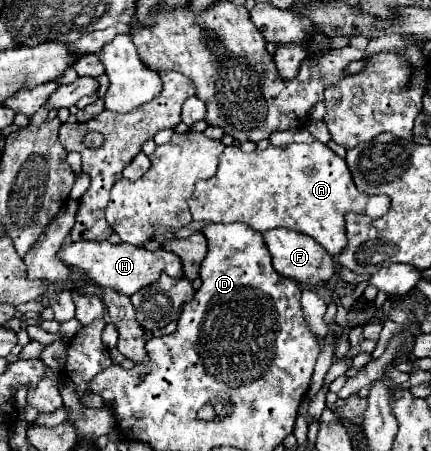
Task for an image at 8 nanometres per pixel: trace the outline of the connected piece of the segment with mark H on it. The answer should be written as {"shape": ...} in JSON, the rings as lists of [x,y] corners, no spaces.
{"shape":[[[80,240],[80,242],[72,242],[72,244],[64,246],[58,252],[58,258],[64,264],[68,264],[70,268],[82,270],[100,288],[112,288],[112,290],[126,294],[126,296],[132,296],[142,286],[156,282],[162,272],[166,272],[168,276],[174,276],[174,278],[182,276],[182,264],[180,264],[180,258],[176,258],[176,254],[166,252],[166,250],[150,252],[150,250],[144,250],[140,246],[132,246],[132,244],[124,244],[124,242],[112,244],[112,242]]]}

